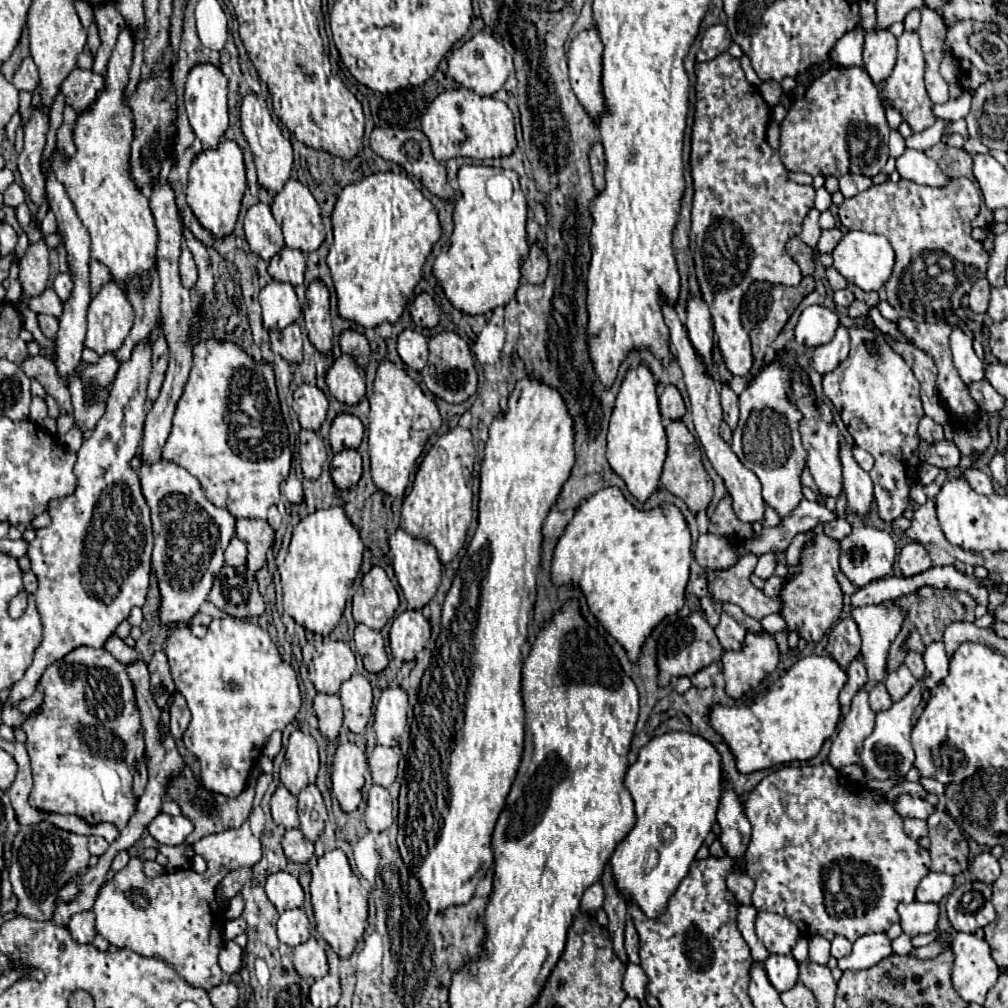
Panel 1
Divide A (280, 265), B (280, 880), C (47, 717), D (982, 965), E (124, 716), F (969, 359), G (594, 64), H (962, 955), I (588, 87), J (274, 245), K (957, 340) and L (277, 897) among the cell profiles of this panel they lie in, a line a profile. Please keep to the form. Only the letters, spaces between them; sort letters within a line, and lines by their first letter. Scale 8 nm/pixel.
A
B L
C E
D H
F K
G I
J

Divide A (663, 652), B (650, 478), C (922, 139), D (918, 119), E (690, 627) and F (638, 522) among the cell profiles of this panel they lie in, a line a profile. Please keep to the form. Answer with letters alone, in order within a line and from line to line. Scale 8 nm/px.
A E
B
C
D
F

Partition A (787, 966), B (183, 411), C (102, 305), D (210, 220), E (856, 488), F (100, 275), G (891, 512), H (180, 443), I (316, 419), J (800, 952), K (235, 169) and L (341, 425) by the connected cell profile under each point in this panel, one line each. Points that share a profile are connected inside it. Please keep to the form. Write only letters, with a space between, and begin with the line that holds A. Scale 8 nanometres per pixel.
A
B H
C
D K
E
F
G
I
J
L

